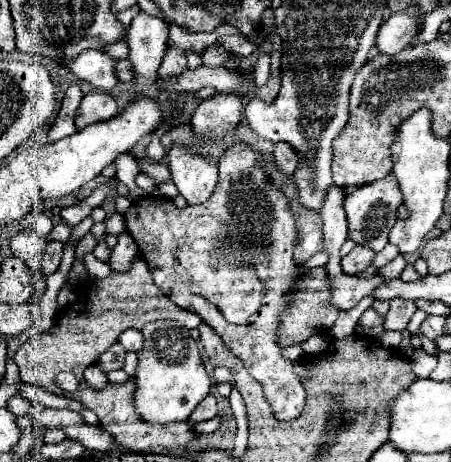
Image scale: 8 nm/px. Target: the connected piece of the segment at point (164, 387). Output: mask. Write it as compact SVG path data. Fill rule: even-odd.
M156 321L144 325L140 331L144 335L144 347L138 351L138 367L132 377L136 383L134 407L140 419L160 425L188 421L196 405L210 393L210 377L202 365L196 343L186 337L188 333L176 335L174 331L156 331ZM182 335L186 339L180 341ZM174 337L178 339L174 341Z

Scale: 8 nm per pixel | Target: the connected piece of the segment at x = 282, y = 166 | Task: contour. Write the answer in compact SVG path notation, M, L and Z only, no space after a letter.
M276 143L274 145L274 165L276 165L278 171L282 171L286 175L292 175L296 165L298 165L294 149L286 143Z

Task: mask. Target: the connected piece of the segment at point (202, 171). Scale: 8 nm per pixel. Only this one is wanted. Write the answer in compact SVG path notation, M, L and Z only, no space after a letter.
M174 145L168 167L172 171L174 185L188 205L200 205L210 199L218 181L218 165Z

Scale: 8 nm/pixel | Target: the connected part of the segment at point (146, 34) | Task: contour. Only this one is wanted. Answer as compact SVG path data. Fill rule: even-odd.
M141 12L132 21L126 43L130 47L128 59L138 75L132 89L134 97L144 93L144 89L156 81L158 67L166 53L166 41L168 25L162 19Z

